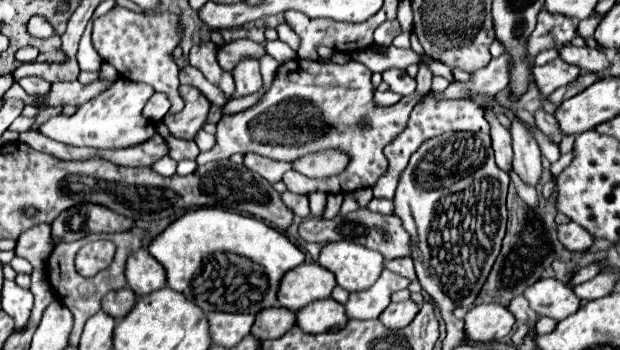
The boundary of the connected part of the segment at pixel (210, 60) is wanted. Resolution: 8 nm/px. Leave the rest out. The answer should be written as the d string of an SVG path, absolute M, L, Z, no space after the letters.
M199 42L191 48L189 52L189 64L199 68L203 72L203 76L219 86L219 89L225 92L225 96L231 94L231 88L235 88L233 82L233 74L231 72L223 72L223 68L219 68L217 60L215 60L215 50L217 46L213 42Z

